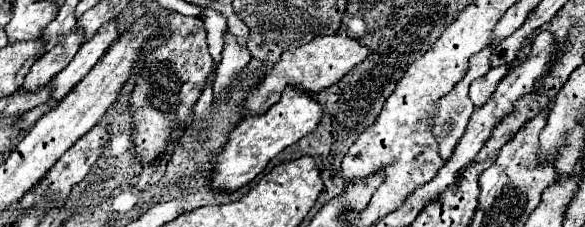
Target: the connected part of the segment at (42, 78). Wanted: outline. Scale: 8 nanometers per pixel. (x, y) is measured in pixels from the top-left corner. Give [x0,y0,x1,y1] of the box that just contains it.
[23,31,83,91]

